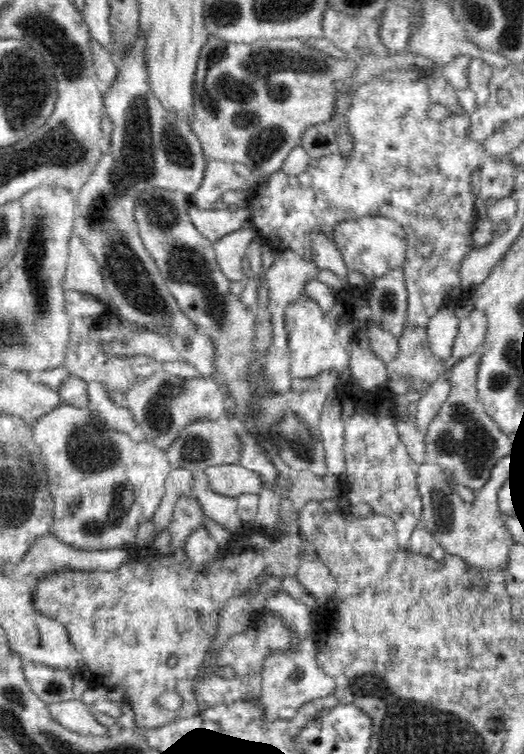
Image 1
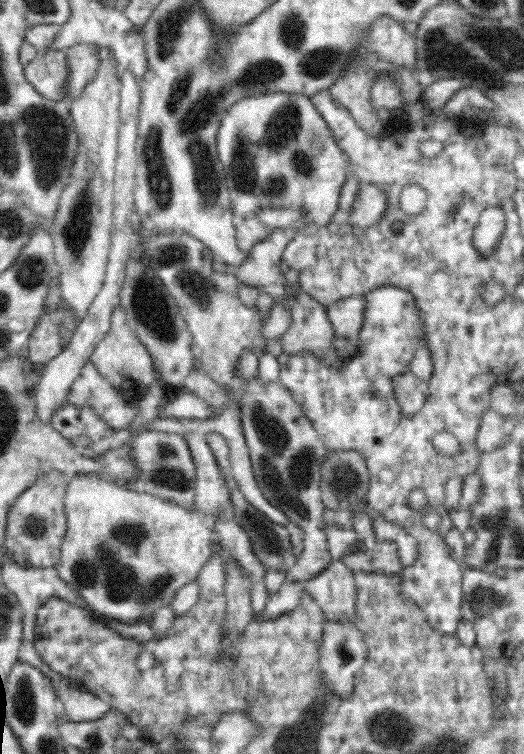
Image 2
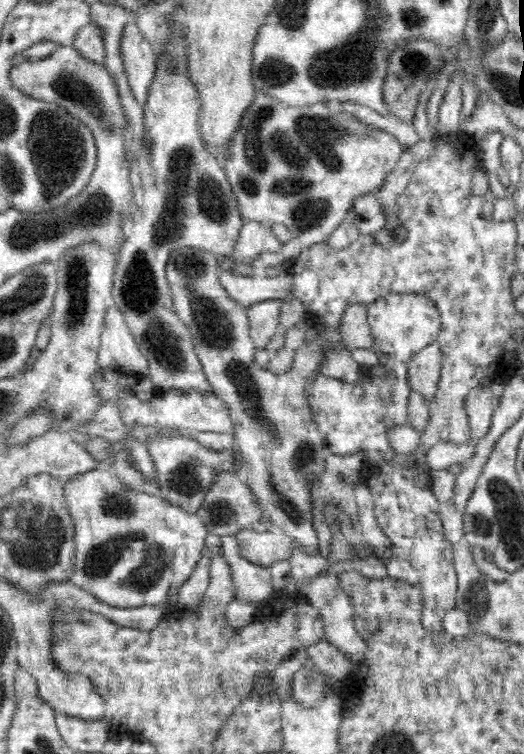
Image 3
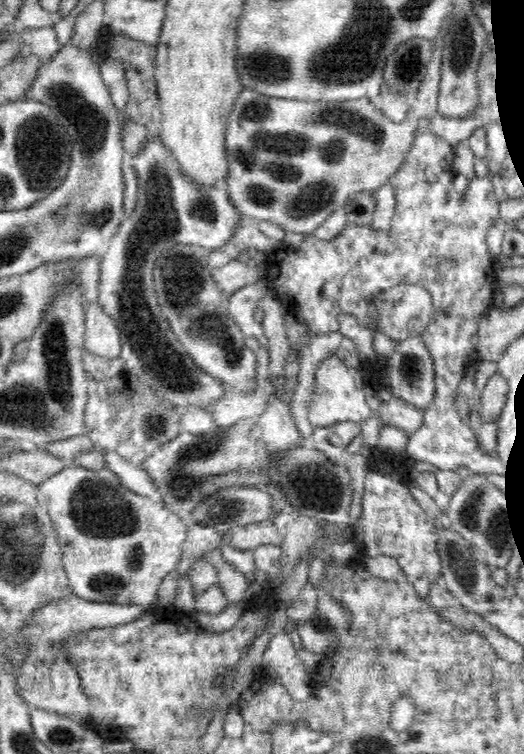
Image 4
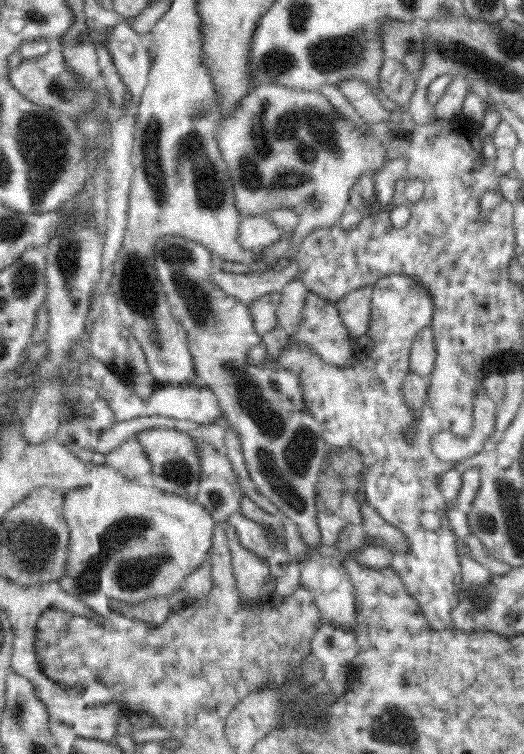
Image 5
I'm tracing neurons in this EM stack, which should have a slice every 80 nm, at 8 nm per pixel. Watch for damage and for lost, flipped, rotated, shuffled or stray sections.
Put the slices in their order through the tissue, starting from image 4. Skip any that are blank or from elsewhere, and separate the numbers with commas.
4, 1, 3, 5, 2

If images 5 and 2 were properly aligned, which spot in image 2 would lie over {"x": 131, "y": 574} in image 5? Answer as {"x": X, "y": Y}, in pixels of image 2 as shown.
{"x": 125, "y": 584}

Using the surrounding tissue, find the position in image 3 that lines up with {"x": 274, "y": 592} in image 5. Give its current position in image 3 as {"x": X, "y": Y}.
{"x": 271, "y": 604}

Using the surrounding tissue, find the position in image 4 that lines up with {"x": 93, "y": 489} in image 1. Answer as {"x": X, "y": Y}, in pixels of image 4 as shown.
{"x": 102, "y": 546}

